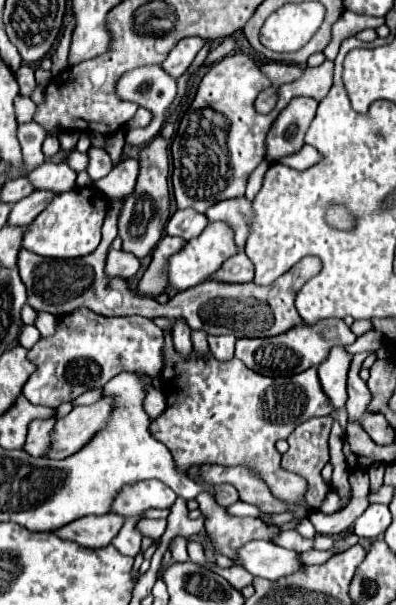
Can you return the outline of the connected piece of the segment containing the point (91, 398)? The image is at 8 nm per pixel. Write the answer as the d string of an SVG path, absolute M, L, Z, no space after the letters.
M95 388L95 390L87 390L85 394L81 394L77 400L75 400L75 406L81 406L81 404L93 404L101 398L101 392L103 388Z

